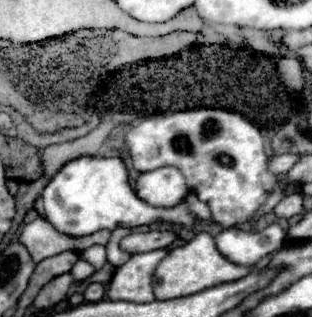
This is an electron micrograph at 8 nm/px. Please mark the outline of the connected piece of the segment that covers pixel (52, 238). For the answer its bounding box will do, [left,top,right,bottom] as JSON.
[20,217,110,263]

